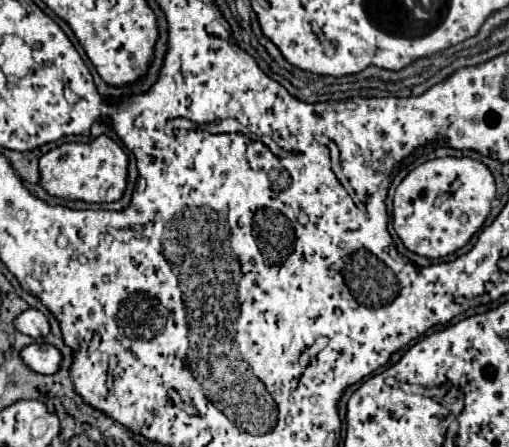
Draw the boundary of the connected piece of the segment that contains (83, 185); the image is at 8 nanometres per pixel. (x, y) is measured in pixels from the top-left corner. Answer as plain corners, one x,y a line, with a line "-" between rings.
100,135
90,143
64,143
40,157
40,179
46,193
68,201
110,203
118,201
126,189
128,157
118,143

